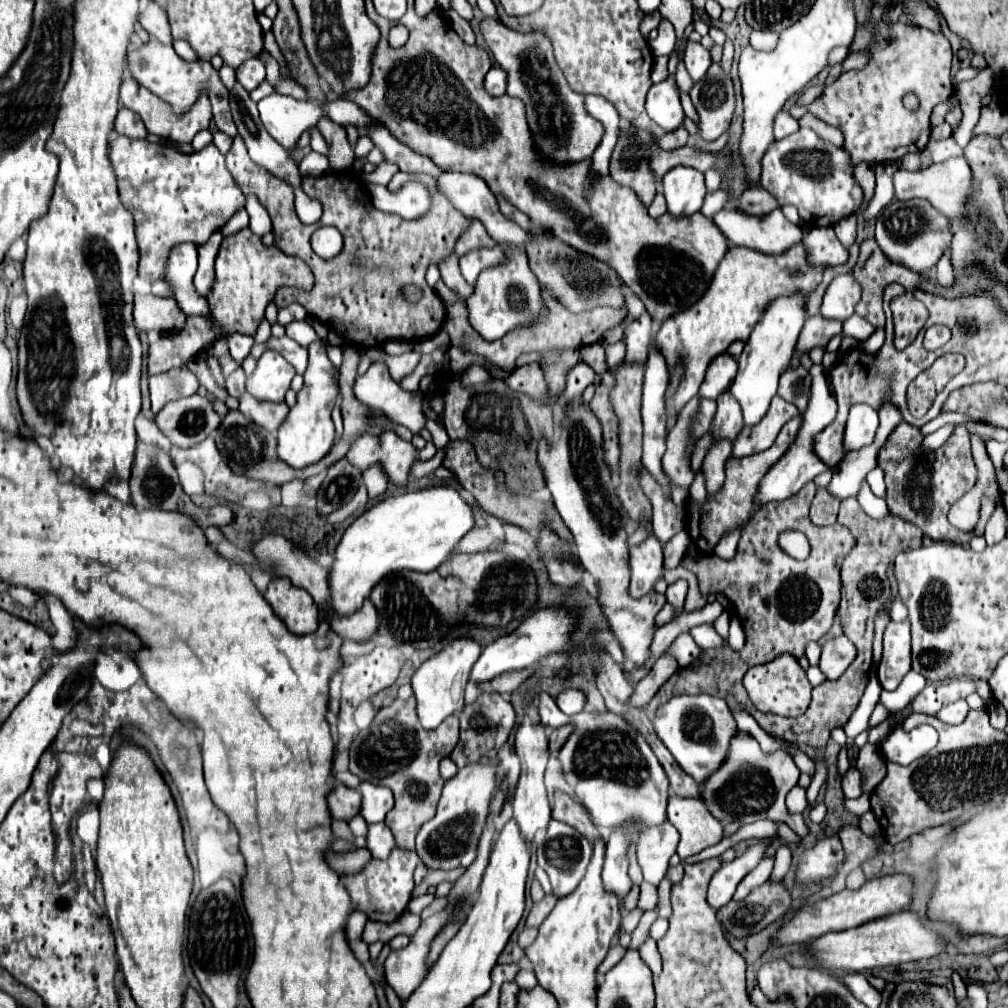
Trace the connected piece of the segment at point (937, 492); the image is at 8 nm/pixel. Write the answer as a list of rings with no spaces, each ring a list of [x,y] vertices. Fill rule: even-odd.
[[[901,422],[891,436],[885,440],[883,448],[879,450],[877,462],[885,472],[885,484],[887,484],[887,506],[893,516],[903,518],[909,524],[915,524],[921,528],[921,532],[931,538],[931,540],[945,540],[945,542],[955,542],[961,546],[967,546],[973,536],[983,536],[985,524],[995,512],[995,502],[991,498],[981,500],[981,518],[971,532],[959,530],[959,536],[955,536],[955,526],[949,524],[947,514],[949,508],[965,496],[977,480],[977,466],[971,456],[971,444],[969,444],[969,430],[965,426],[957,426],[953,434],[947,438],[947,442],[933,450],[933,452],[923,452],[923,432],[907,422]]]

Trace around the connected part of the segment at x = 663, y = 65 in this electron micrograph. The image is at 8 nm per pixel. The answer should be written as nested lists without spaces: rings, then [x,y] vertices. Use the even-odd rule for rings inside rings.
[[[669,56],[655,58],[653,70],[651,70],[651,80],[653,82],[661,82],[661,80],[665,80],[669,76],[669,72],[667,72],[667,60],[669,60]]]

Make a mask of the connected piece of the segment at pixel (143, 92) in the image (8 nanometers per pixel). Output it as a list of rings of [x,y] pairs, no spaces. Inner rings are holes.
[[[125,78],[121,84],[121,94],[119,100],[125,108],[137,112],[145,124],[145,128],[151,134],[157,134],[161,138],[169,138],[173,142],[191,142],[193,137],[201,130],[208,129],[212,121],[211,104],[208,98],[208,91],[203,89],[197,102],[191,110],[183,112],[183,114],[175,114],[171,112],[171,106],[167,102],[163,102],[161,98],[157,98],[155,94],[151,94],[147,88],[141,88],[133,78]]]

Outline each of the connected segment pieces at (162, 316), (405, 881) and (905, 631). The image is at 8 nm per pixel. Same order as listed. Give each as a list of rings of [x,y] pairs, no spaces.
[[[135,294],[133,318],[139,330],[157,330],[169,332],[183,328],[183,312],[173,298],[153,296],[153,294]]]
[[[395,848],[387,860],[371,858],[361,872],[357,874],[343,874],[343,884],[351,896],[351,912],[359,910],[369,920],[377,922],[393,922],[397,920],[403,910],[407,908],[407,902],[411,900],[413,892],[413,870],[419,864],[419,858],[411,850]]]
[[[909,620],[891,622],[883,636],[883,658],[877,670],[879,682],[885,690],[895,690],[911,666]]]

